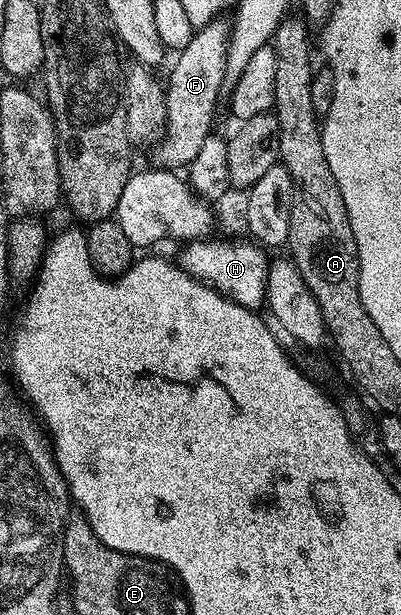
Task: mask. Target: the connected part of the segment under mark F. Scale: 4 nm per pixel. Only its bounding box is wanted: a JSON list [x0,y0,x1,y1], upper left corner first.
[155,18,232,169]

